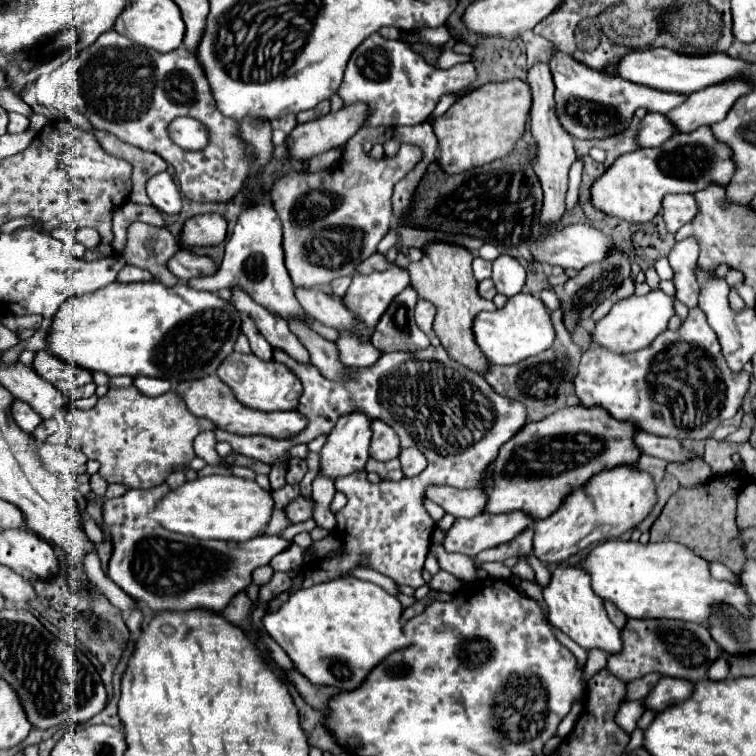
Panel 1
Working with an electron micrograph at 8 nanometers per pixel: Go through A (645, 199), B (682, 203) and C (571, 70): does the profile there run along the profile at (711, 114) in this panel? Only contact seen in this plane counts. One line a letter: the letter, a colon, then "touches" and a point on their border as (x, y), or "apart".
A: touches (692, 131)
B: apart
C: touches (677, 105)

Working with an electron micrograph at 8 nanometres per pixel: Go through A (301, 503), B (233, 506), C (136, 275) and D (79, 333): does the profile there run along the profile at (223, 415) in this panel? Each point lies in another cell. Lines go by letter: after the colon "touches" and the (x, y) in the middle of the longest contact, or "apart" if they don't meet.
A: apart
B: apart
C: apart
D: touches (195, 379)

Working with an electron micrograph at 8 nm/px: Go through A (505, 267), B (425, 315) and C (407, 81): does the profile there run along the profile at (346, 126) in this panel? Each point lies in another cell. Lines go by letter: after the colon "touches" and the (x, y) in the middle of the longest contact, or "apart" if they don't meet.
A: apart
B: apart
C: touches (366, 105)

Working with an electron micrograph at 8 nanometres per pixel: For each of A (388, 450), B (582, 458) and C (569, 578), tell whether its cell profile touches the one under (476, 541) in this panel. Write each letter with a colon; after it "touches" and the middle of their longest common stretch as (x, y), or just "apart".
A: apart
B: touches (513, 511)
C: apart

